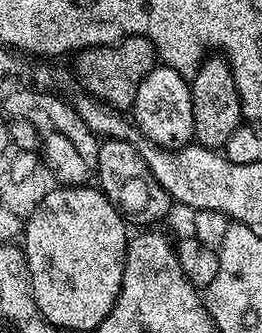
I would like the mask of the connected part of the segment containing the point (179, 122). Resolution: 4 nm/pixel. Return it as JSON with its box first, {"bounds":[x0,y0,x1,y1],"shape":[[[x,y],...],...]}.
{"bounds":[133,66,195,149],"shape":[[[157,66],[137,89],[133,105],[133,124],[145,139],[151,139],[159,147],[176,149],[190,145],[195,138],[193,130],[193,102],[188,77],[176,68]]]}

